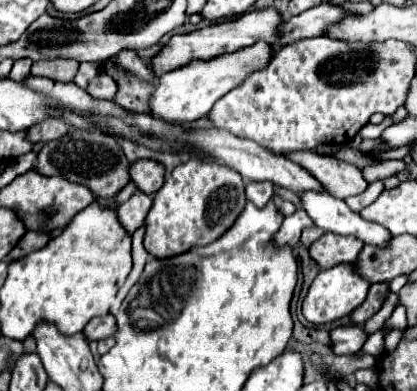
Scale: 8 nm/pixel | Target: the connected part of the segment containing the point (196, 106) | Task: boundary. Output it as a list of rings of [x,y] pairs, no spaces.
[[[257,41],[253,47],[247,47],[229,55],[221,55],[209,61],[193,61],[181,69],[169,71],[159,79],[159,83],[155,85],[155,91],[149,97],[149,115],[163,119],[167,125],[183,125],[183,123],[201,119],[211,111],[217,99],[221,99],[225,93],[237,87],[247,75],[265,67],[269,59],[271,59],[269,43]]]

